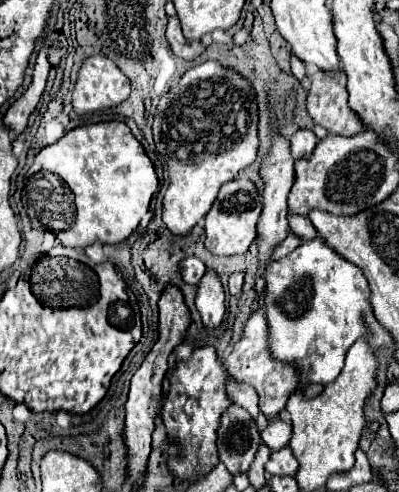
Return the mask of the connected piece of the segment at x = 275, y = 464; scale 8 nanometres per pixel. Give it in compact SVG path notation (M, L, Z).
M281 448L277 452L271 452L269 462L265 464L265 472L269 476L277 474L277 476L295 476L297 472L297 460L291 454L291 448Z

